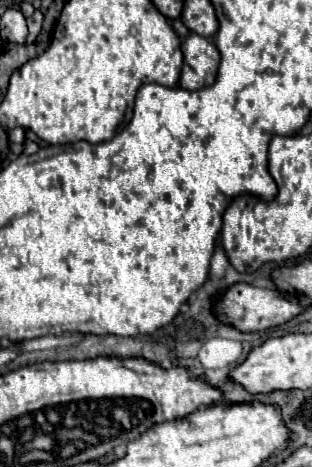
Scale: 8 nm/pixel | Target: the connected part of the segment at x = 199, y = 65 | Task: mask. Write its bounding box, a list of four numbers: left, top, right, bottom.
[180,34,220,90]

